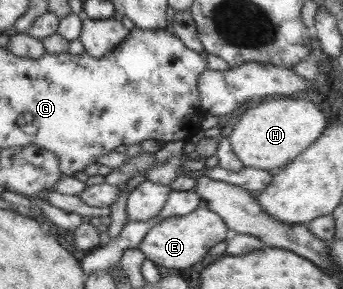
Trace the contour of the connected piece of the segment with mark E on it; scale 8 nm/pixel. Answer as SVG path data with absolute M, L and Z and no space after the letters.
M199 207L187 216L171 217L150 228L137 249L145 259L154 262L159 268L177 273L182 268L190 268L202 261L212 247L216 247L227 237L228 228L220 216L208 208Z

